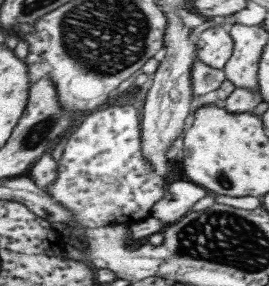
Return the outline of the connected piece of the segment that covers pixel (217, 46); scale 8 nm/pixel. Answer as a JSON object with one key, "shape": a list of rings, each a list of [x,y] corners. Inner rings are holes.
{"shape":[[[210,27],[197,35],[195,57],[211,68],[222,69],[232,53],[232,38],[226,27]]]}

